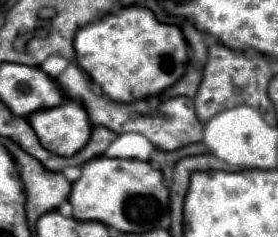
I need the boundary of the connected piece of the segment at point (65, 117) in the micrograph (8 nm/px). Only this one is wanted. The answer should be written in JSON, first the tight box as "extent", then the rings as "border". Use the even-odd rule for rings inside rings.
{"extent":[27,99,93,157],"border":[[[73,99],[47,111],[35,111],[27,119],[41,145],[63,157],[71,157],[81,151],[87,145],[93,129],[83,103]]]}

